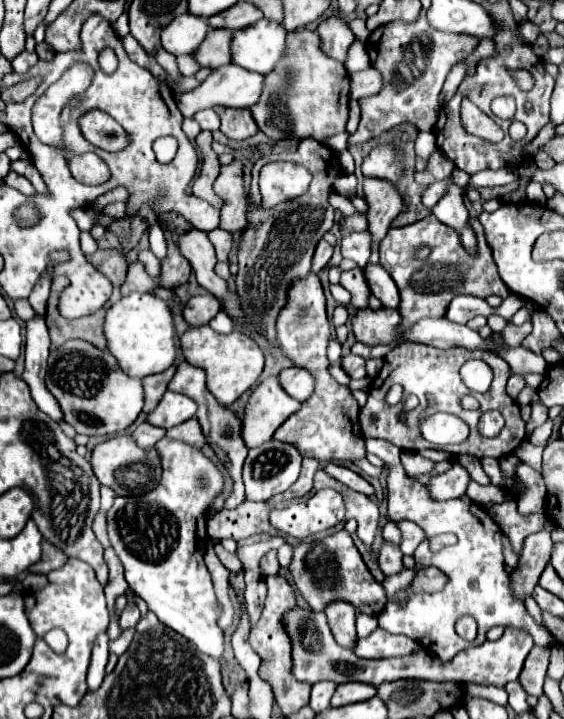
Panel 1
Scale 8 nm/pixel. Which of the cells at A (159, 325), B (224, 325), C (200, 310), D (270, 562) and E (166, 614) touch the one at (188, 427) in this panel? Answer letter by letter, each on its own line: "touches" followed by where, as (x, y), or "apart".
A: apart
B: apart
C: apart
D: apart
E: touches (184, 441)

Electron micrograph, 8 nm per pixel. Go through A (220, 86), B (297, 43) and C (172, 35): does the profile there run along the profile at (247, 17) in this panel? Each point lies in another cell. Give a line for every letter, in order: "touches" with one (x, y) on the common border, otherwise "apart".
A: apart
B: apart
C: touches (209, 23)

